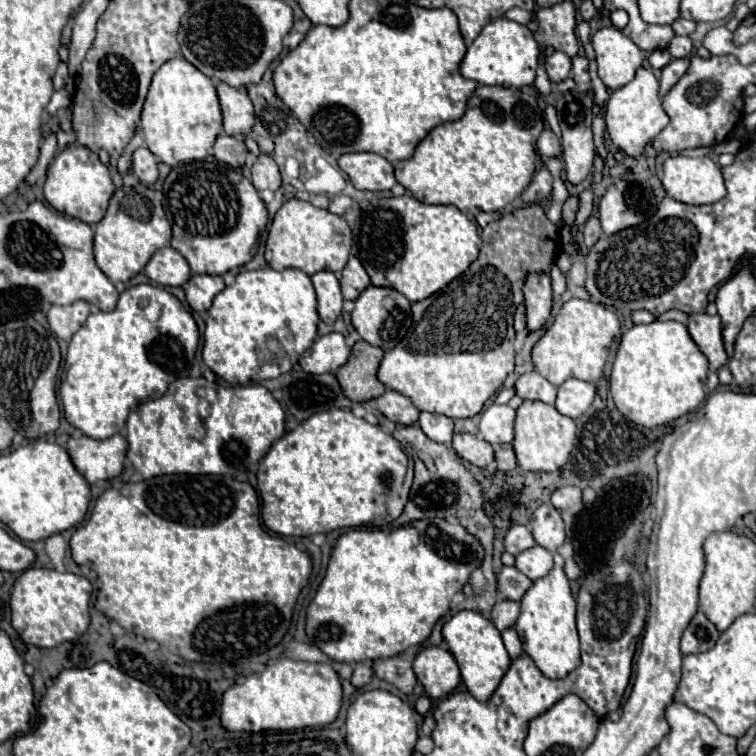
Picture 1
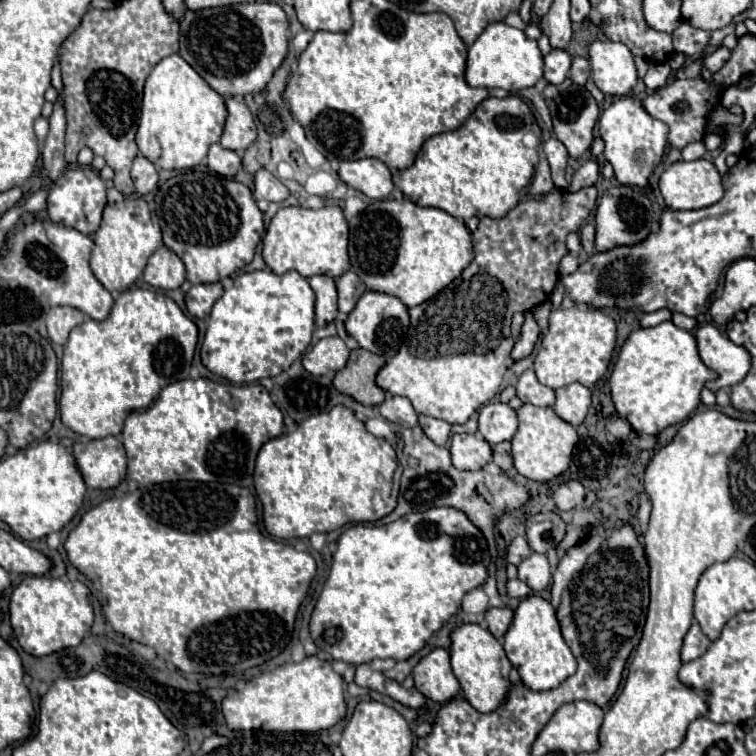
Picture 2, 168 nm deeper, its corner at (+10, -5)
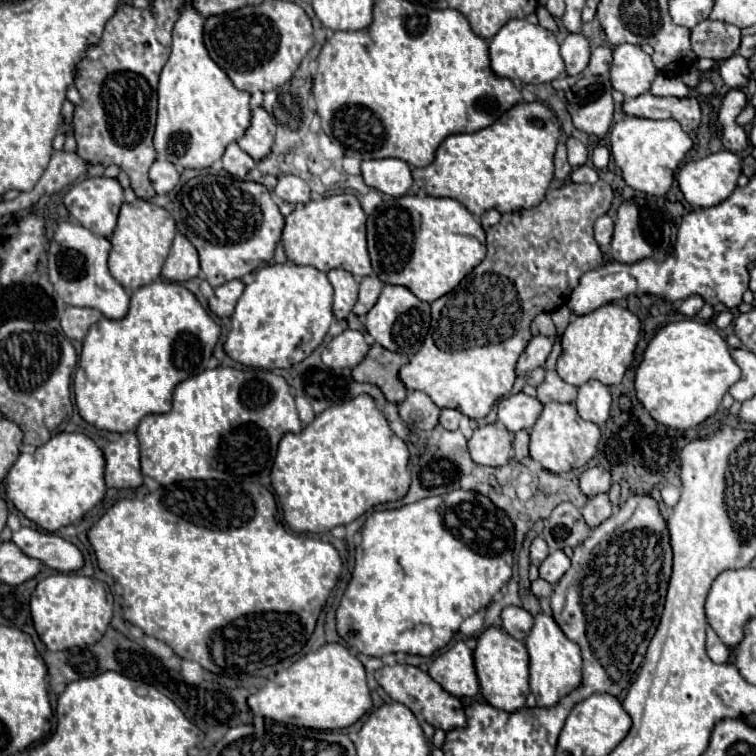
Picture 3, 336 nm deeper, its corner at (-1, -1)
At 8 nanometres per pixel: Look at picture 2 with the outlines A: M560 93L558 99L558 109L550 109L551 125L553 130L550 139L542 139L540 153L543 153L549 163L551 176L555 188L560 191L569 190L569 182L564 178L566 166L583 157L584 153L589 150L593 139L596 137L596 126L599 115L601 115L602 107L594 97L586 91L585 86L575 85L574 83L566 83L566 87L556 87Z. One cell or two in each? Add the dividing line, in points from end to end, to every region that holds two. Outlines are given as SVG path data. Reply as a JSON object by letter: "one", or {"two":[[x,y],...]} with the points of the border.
{"A":{"two":[[551,134],[566,149],[570,161]]}}

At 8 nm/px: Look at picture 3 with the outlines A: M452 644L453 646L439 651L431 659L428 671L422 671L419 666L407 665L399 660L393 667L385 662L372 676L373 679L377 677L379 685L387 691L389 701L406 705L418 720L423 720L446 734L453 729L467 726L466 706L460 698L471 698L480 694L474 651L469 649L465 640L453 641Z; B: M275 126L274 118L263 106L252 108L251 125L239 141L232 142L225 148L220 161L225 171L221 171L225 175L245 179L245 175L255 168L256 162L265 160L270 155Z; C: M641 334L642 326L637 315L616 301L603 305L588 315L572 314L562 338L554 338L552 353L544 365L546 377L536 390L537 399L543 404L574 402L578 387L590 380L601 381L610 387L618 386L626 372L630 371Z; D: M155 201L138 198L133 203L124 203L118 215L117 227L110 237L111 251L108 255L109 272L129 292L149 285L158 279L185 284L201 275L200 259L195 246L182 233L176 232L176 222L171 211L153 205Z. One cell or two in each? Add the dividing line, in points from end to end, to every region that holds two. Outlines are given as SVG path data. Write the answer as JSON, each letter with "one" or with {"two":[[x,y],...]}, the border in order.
{"A":{"two":[[428,671],[445,689],[460,697]]},"B":{"two":[[237,142],[238,146],[256,161]]},"C":{"two":[[560,339],[559,346],[561,351],[555,361],[556,372],[564,380],[577,388]]},"D":{"two":[[176,232],[161,267],[162,276]]}}

